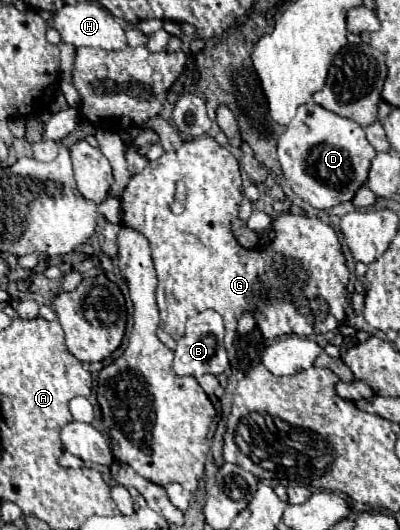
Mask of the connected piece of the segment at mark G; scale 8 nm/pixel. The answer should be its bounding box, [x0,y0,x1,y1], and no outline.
[122,135,348,339]

